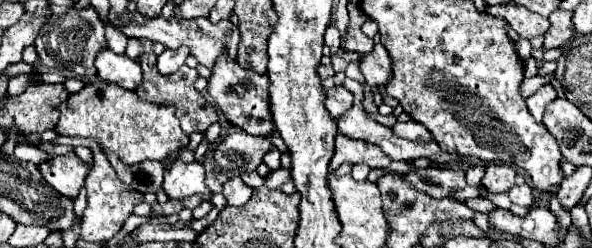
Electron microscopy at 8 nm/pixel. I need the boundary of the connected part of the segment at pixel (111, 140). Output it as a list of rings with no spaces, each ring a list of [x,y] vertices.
[[[91,82],[87,84],[81,92],[71,94],[65,104],[59,106],[59,122],[55,130],[65,136],[93,136],[99,140],[101,148],[105,152],[115,152],[125,164],[139,164],[145,160],[162,161],[169,156],[173,156],[179,149],[186,148],[189,137],[185,135],[180,127],[179,119],[175,115],[173,106],[159,106],[159,104],[149,104],[141,102],[139,96],[133,90],[123,90],[121,86],[111,86],[107,82]]]

